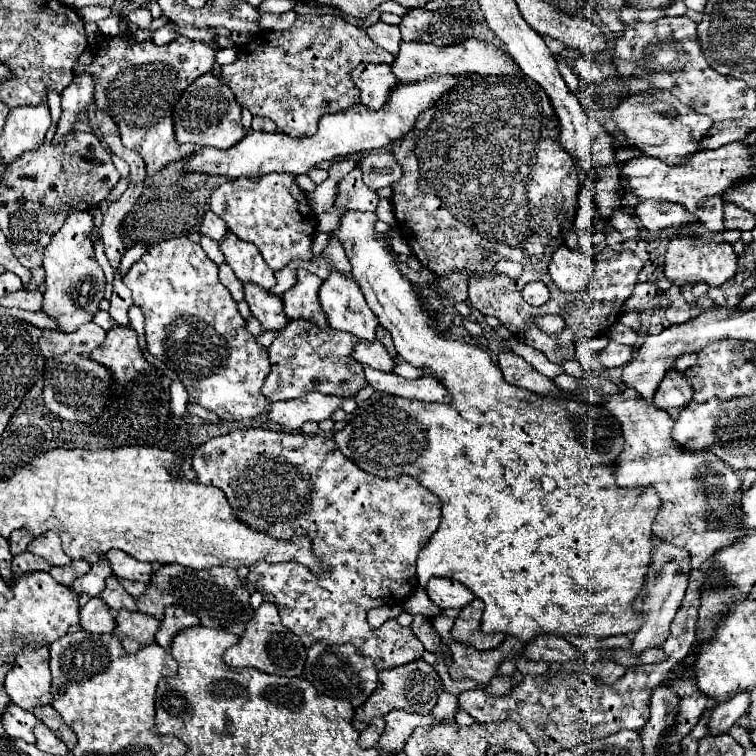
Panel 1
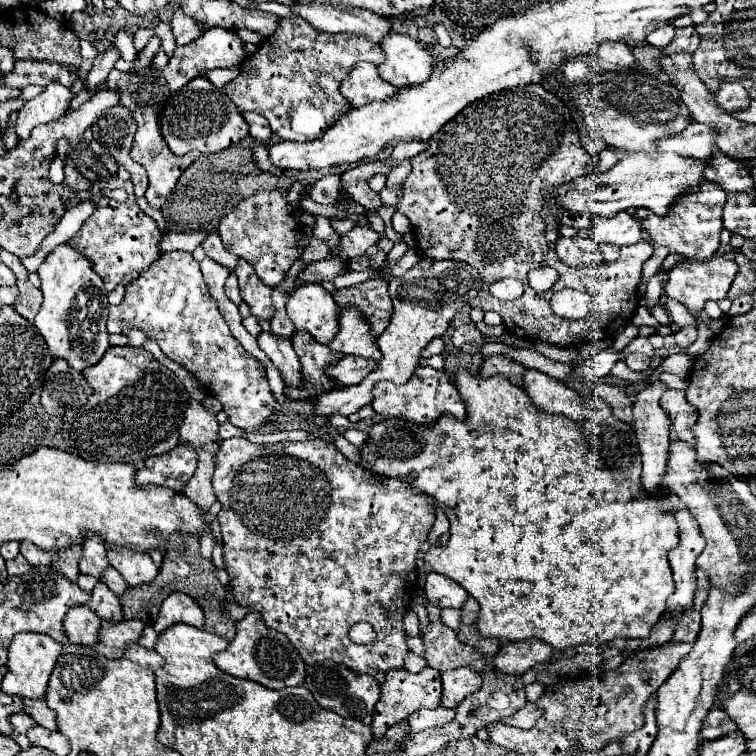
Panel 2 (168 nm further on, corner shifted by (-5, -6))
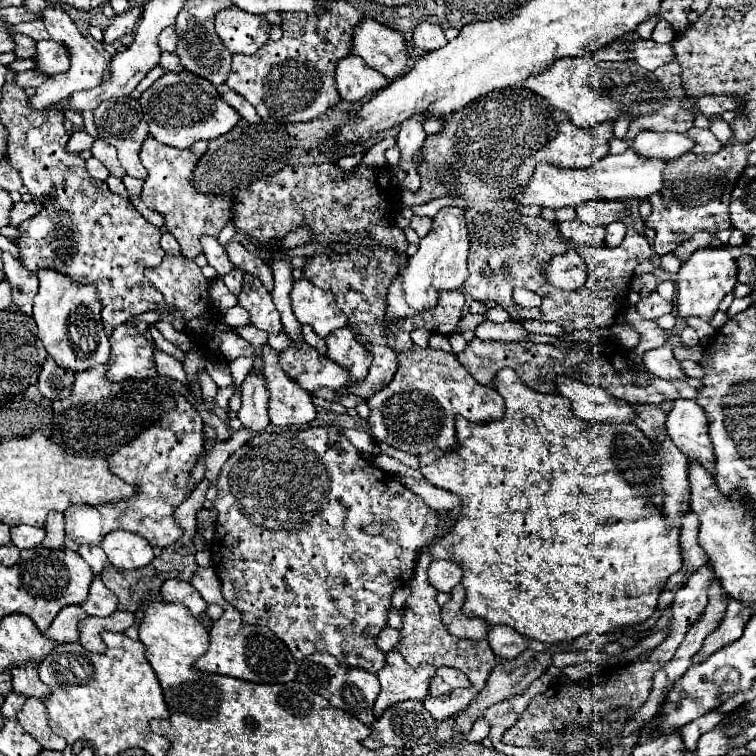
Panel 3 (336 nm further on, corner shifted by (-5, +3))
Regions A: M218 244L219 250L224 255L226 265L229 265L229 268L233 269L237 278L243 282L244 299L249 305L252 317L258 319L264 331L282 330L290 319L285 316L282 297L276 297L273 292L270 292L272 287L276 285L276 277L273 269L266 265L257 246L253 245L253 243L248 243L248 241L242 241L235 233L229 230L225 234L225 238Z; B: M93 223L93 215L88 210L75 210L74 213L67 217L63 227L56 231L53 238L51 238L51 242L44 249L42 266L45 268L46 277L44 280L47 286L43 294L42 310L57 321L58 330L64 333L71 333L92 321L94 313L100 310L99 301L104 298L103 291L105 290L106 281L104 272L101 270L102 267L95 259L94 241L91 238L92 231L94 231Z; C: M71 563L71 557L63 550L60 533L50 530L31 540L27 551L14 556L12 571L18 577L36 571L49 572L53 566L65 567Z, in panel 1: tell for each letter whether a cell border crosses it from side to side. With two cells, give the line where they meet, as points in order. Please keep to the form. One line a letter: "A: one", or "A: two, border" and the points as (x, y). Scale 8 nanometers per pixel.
A: two, border (243, 282), (255, 282), (269, 290)
B: one
C: two, border (27, 552), (37, 554), (53, 565)

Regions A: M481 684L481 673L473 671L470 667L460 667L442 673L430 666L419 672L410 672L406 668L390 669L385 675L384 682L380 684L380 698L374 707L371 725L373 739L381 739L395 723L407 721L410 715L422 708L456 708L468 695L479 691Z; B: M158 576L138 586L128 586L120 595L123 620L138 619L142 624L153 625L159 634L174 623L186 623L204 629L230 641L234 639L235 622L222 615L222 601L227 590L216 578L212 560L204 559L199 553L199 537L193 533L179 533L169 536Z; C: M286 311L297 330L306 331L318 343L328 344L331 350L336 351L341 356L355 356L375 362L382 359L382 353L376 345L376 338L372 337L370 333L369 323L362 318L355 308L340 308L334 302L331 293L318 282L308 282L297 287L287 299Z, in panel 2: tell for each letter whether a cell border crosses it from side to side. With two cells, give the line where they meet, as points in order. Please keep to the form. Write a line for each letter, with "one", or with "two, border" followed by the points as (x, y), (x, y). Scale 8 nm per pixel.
A: two, border (441, 673), (441, 689), (441, 705)
B: two, border (153, 624), (161, 601), (170, 592), (179, 590), (188, 594), (203, 612), (201, 628)
C: two, border (341, 308), (338, 317), (337, 333), (326, 343)

